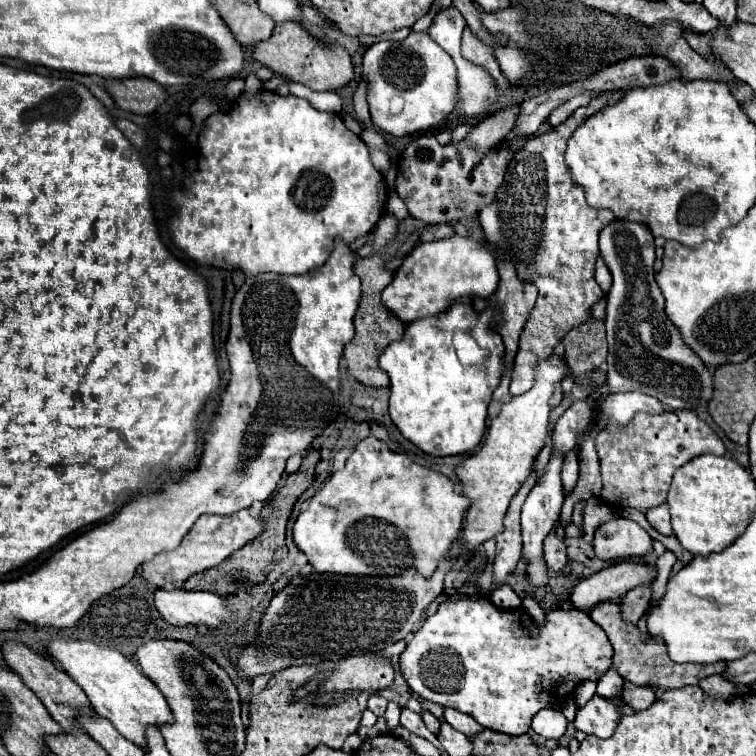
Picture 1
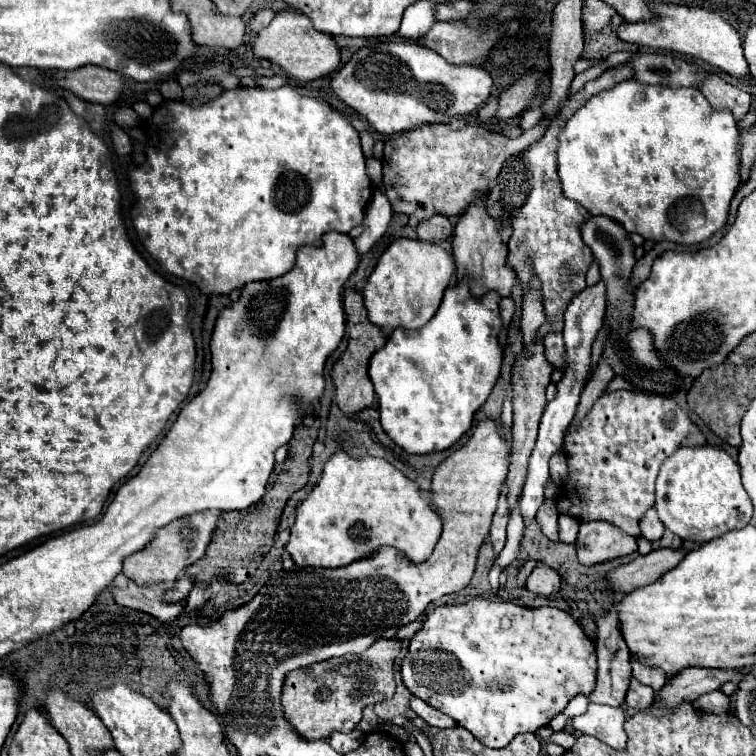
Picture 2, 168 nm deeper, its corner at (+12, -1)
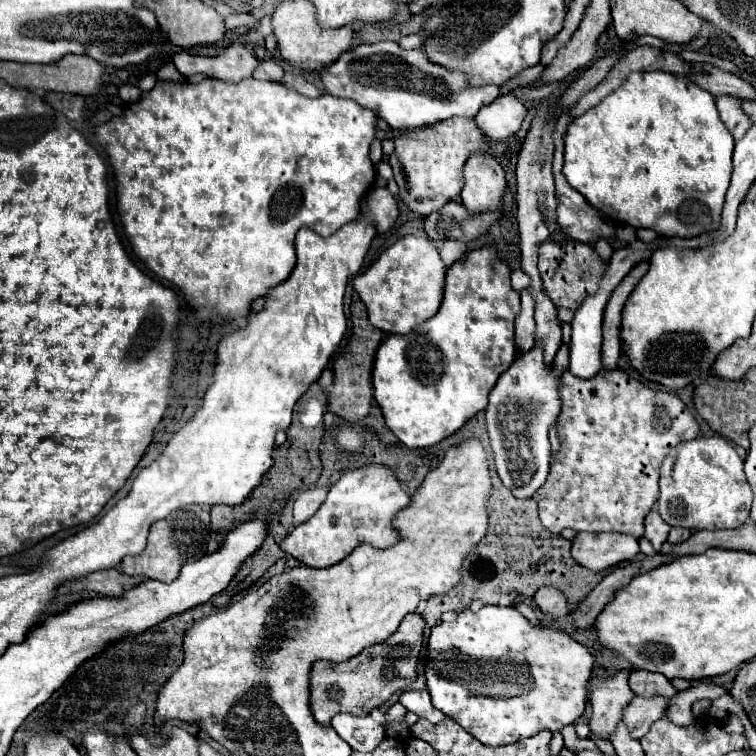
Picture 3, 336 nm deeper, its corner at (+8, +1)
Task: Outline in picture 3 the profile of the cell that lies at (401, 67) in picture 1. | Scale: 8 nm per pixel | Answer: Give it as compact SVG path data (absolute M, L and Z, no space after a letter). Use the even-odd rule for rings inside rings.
M394 41L358 45L342 53L332 65L322 67L318 77L328 95L352 99L360 107L376 111L392 129L416 129L456 115L476 117L482 105L492 103L500 95L498 85L468 87L466 75L428 61L420 49L400 49Z

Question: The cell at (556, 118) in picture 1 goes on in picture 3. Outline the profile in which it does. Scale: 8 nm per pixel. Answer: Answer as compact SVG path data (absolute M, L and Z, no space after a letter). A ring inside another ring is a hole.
M512 93L496 97L492 103L484 105L474 117L480 131L492 141L508 141L514 137L526 117L528 109Z

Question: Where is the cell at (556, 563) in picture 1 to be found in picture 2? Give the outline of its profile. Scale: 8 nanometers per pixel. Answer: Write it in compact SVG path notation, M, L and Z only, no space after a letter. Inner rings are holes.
M536 565L530 573L526 587L536 595L552 595L560 591L560 575L548 565Z

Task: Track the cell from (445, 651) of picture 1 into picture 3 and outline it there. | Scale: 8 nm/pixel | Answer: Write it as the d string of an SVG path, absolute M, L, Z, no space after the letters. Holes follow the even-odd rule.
M484 605L478 611L464 609L454 623L438 623L432 627L426 685L436 709L460 723L480 743L496 747L530 737L540 729L560 731L574 723L586 707L586 683L592 665L592 653L566 633L548 625L534 627L516 607Z

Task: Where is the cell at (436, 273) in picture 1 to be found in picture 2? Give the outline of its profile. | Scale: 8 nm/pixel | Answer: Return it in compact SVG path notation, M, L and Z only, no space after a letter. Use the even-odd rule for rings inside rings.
M396 239L380 257L362 293L370 321L378 327L420 329L436 313L454 271L454 257L442 245L418 239Z

